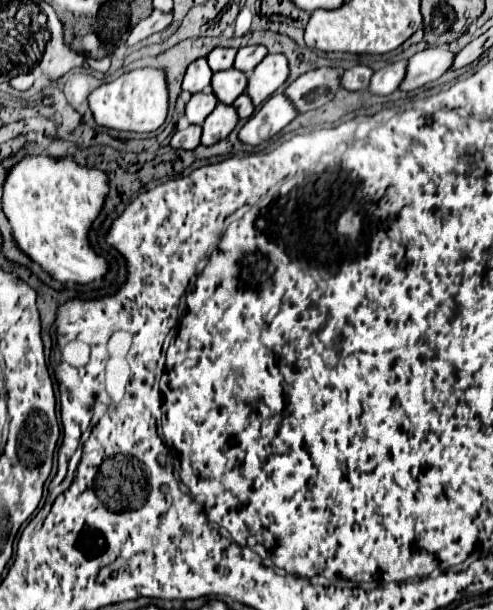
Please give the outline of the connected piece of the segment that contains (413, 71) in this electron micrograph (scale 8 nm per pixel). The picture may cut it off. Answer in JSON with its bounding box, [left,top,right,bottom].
[401,48,455,92]

